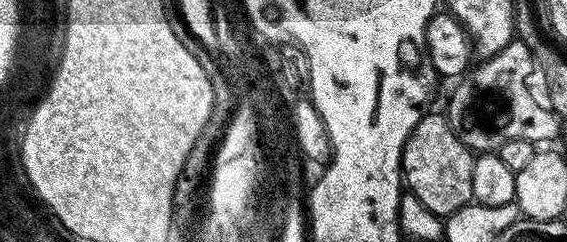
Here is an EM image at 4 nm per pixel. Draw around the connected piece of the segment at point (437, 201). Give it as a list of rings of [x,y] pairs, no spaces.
[[[426,112],[419,123],[415,123],[403,147],[401,176],[404,188],[413,193],[415,199],[419,199],[423,207],[427,207],[427,211],[444,219],[473,201],[471,175],[475,154],[462,143],[459,135],[455,135],[455,131],[449,126],[448,116],[441,114],[440,117],[433,112]]]

